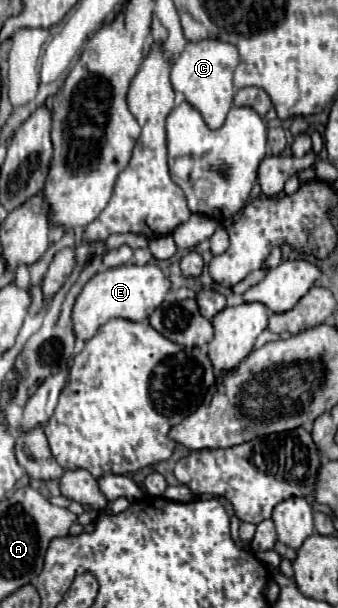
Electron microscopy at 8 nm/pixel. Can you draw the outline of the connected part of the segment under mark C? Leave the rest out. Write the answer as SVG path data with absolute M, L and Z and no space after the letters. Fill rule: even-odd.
M202 40L202 42L188 42L184 52L172 66L172 86L176 92L182 92L186 100L208 120L210 128L220 128L224 124L228 110L232 108L234 86L232 74L236 64L240 62L236 46L222 42L222 40Z

